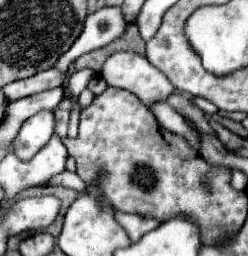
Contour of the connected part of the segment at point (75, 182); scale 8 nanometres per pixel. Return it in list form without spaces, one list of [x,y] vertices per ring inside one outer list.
[[[65,170],[61,176],[55,176],[53,180],[49,180],[49,184],[51,186],[67,186],[67,188],[73,188],[73,190],[77,190],[79,194],[83,194],[87,188],[87,184],[77,176],[77,174],[73,174],[73,172],[69,172],[69,170]]]

